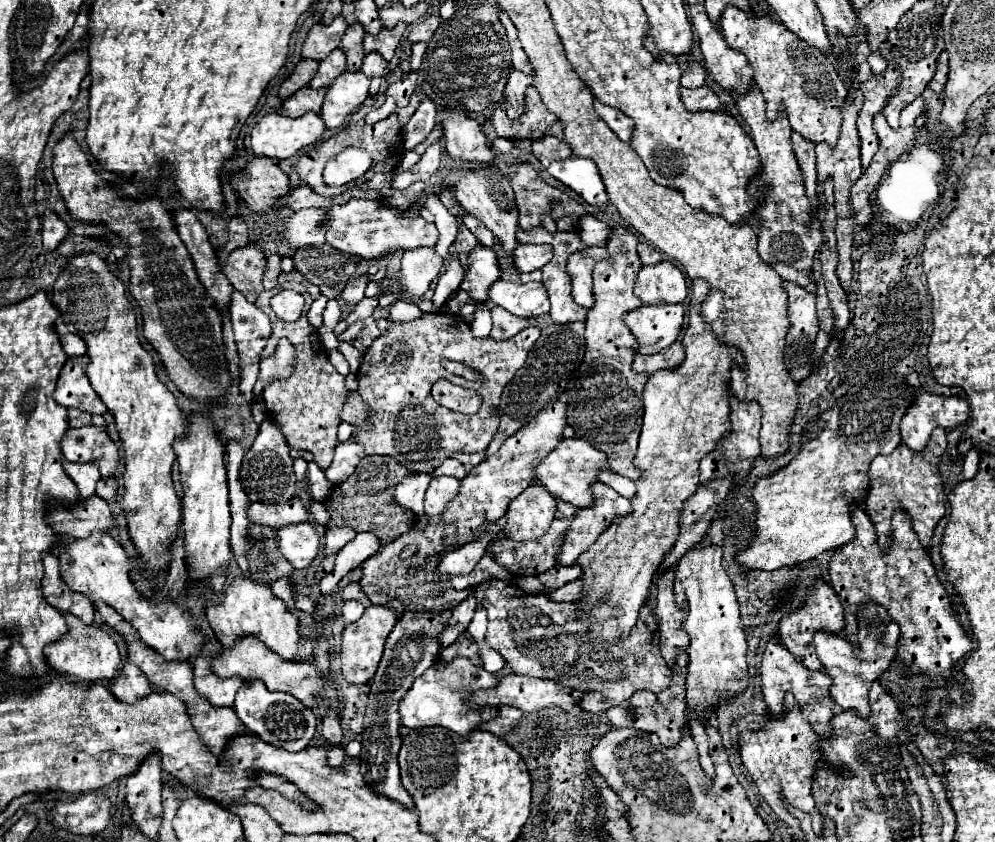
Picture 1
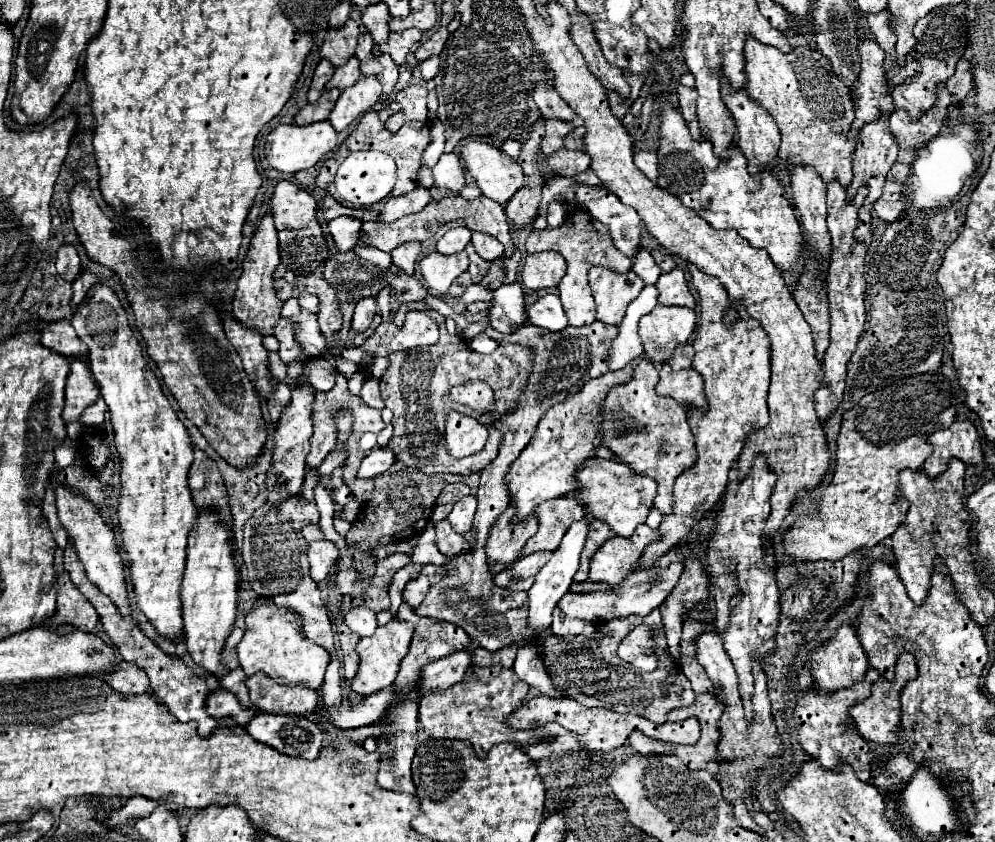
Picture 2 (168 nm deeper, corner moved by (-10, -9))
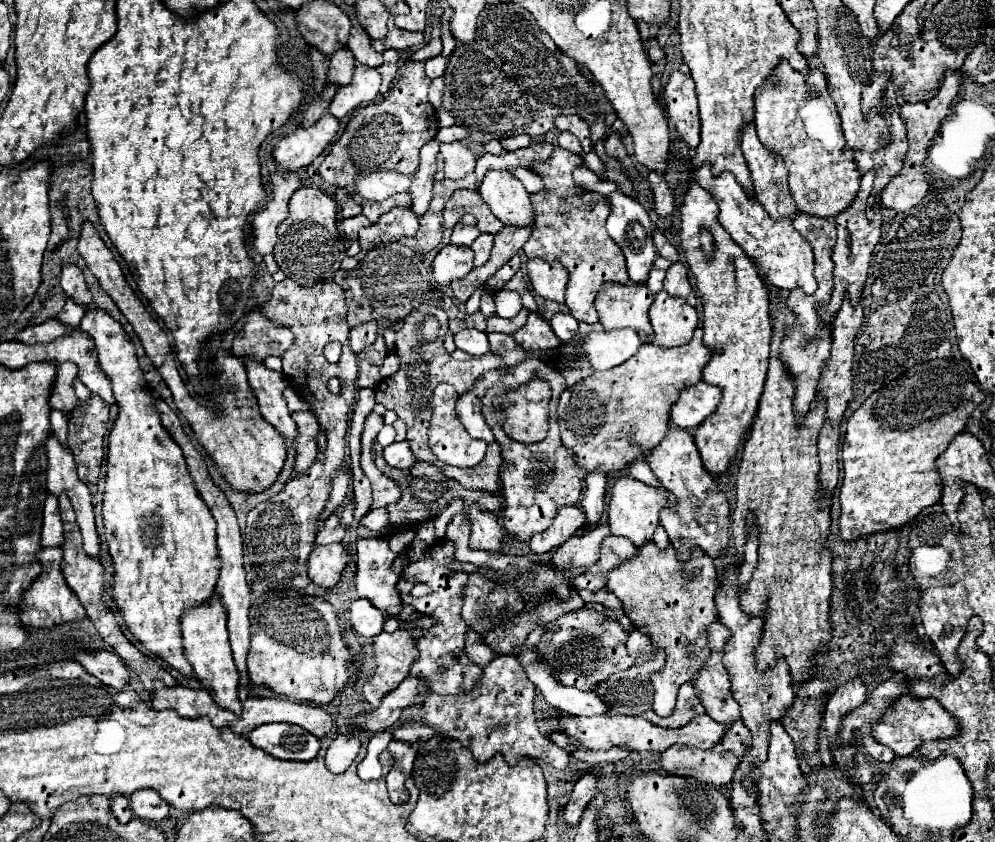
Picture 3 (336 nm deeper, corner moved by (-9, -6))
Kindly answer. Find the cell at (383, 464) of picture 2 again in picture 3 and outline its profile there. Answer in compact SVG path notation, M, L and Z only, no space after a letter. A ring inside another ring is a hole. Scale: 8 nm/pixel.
M406 440L386 446L384 448L384 460L390 466L396 466L396 468L412 468L418 462L416 456L410 450L410 444Z

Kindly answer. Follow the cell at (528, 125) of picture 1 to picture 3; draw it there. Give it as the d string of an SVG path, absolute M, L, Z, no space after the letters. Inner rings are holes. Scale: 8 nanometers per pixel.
M562 132L558 136L558 146L562 146L564 150L570 150L574 154L582 154L582 146L580 146L578 138L574 134L570 134L570 132Z

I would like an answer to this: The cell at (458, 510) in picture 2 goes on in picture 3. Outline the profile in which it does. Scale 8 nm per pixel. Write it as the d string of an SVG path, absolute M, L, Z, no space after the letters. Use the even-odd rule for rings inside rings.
M470 504L468 508L470 508L470 522L472 522L470 548L500 554L506 536L502 526L498 524L498 518L492 512L480 512L478 504Z

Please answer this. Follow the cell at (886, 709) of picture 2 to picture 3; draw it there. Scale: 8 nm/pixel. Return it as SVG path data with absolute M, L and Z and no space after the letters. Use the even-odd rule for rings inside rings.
M910 694L902 696L896 704L892 704L886 712L884 722L878 722L872 730L876 740L888 748L892 748L898 756L910 756L920 744L928 740L942 740L942 738L952 738L958 736L960 724L954 716L950 716L934 698L914 698Z

